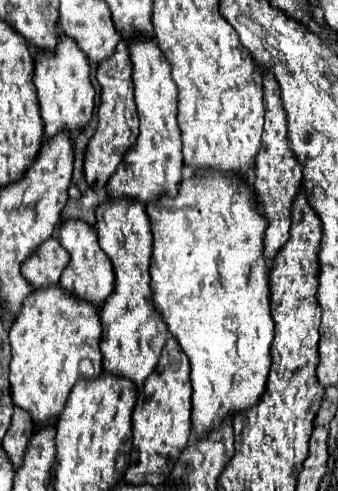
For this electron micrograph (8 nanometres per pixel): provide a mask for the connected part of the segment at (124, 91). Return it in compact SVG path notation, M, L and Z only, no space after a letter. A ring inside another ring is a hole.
M122 40L110 60L104 60L102 66L98 66L98 84L102 86L102 100L98 108L98 128L92 136L86 160L84 160L84 176L90 188L102 190L108 182L108 178L116 172L118 164L124 160L126 152L134 148L138 138L138 112L134 102L134 84L132 84L132 60L128 52L128 44Z

